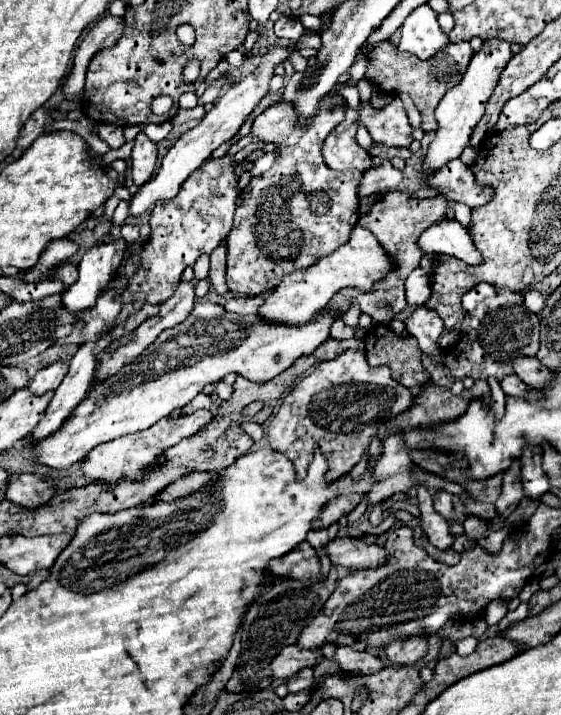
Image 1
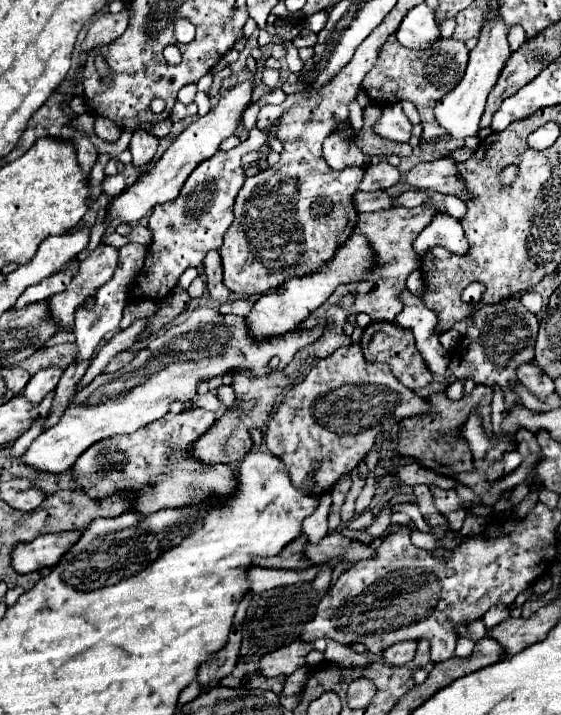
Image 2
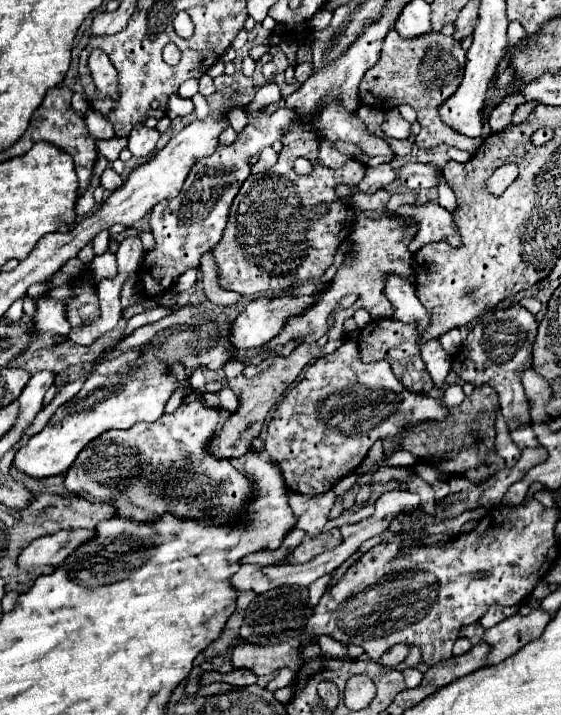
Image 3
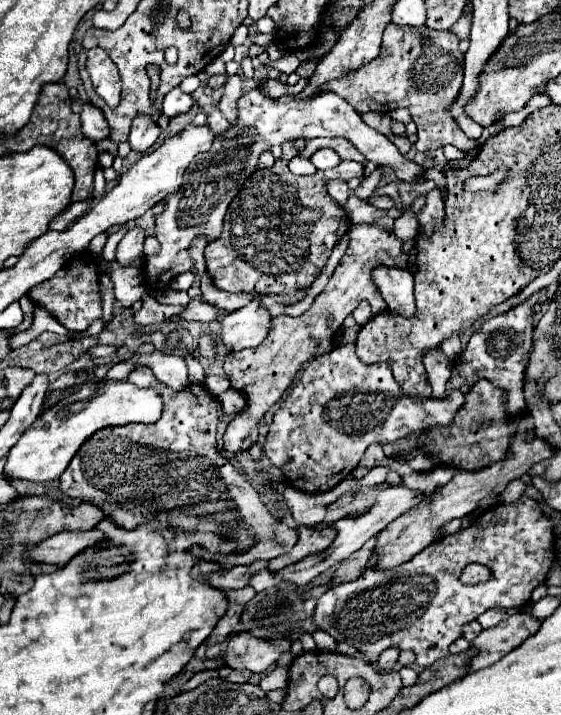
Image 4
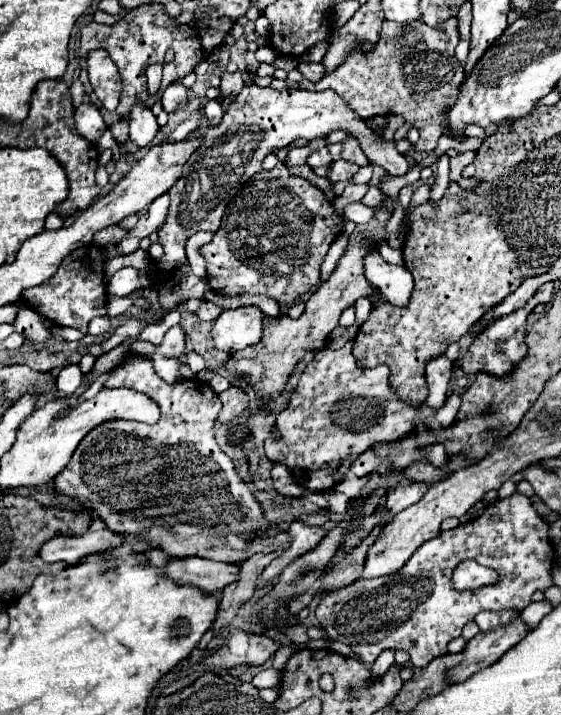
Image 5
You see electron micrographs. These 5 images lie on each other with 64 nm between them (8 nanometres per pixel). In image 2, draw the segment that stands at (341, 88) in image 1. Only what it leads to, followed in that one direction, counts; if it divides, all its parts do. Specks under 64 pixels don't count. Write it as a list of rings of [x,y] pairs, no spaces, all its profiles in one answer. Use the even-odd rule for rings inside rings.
[[[357,100],[350,106],[350,114],[349,120],[352,124],[352,127],[356,130],[356,134],[358,135],[363,127],[363,108],[358,104]]]

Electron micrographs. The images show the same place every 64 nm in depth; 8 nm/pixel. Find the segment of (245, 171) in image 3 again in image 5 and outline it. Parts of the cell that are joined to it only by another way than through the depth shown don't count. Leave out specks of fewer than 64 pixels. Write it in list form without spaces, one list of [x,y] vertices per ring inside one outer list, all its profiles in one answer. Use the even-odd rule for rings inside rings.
[[[244,86],[244,90],[230,102],[224,110],[222,122],[216,126],[208,124],[208,118],[198,110],[200,124],[192,132],[194,136],[204,136],[202,144],[192,152],[190,160],[184,164],[182,176],[170,190],[170,208],[164,228],[158,232],[158,242],[164,248],[164,256],[158,260],[162,272],[172,272],[178,264],[186,260],[184,246],[186,240],[198,230],[216,232],[226,210],[226,204],[236,196],[244,182],[248,182],[256,172],[262,170],[262,160],[276,150],[286,148],[292,140],[304,138],[314,140],[318,136],[330,134],[332,130],[346,130],[356,136],[364,154],[372,164],[386,168],[392,176],[404,176],[408,172],[408,160],[400,154],[392,142],[384,142],[380,136],[372,134],[364,120],[360,120],[346,102],[332,90],[308,92],[298,88],[274,90],[270,86]]]

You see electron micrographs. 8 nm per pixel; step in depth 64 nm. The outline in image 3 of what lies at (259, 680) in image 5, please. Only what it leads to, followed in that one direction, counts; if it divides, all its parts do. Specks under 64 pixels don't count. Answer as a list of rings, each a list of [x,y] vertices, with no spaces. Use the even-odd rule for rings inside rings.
[[[283,668],[280,670],[278,677],[274,678],[267,685],[267,689],[274,692],[277,689],[284,688],[290,685],[293,681],[293,671],[289,668]]]

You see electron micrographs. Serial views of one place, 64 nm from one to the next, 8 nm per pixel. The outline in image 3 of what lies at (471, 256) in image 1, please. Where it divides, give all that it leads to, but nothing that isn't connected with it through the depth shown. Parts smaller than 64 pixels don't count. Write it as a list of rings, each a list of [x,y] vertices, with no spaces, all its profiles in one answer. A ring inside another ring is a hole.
[[[430,200],[422,206],[400,206],[396,212],[386,212],[386,214],[404,214],[416,220],[418,227],[417,235],[408,245],[410,252],[420,250],[428,242],[436,242],[446,238],[452,244],[460,244],[460,236],[456,236],[456,228],[452,224],[452,216],[446,208],[442,208],[438,202]]]

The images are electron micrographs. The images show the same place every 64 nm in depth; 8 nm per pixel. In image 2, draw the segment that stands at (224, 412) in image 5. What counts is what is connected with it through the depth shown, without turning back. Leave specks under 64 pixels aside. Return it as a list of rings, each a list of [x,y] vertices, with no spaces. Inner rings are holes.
[[[222,384],[222,386],[218,388],[218,398],[220,398],[220,402],[222,402],[226,408],[232,408],[232,406],[234,406],[234,400],[236,400],[232,386],[224,386],[224,384]]]

